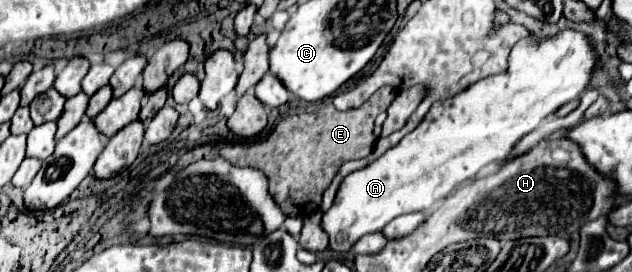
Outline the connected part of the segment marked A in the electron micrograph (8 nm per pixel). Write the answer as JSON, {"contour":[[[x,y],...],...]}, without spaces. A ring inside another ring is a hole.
{"contour":[[[566,28],[554,36],[530,34],[520,40],[510,54],[506,72],[432,104],[416,130],[378,160],[342,180],[332,208],[322,216],[330,248],[348,252],[364,234],[380,232],[400,214],[432,210],[460,182],[492,162],[502,162],[512,146],[536,130],[548,114],[586,92],[598,68],[596,42],[580,30]]]}

